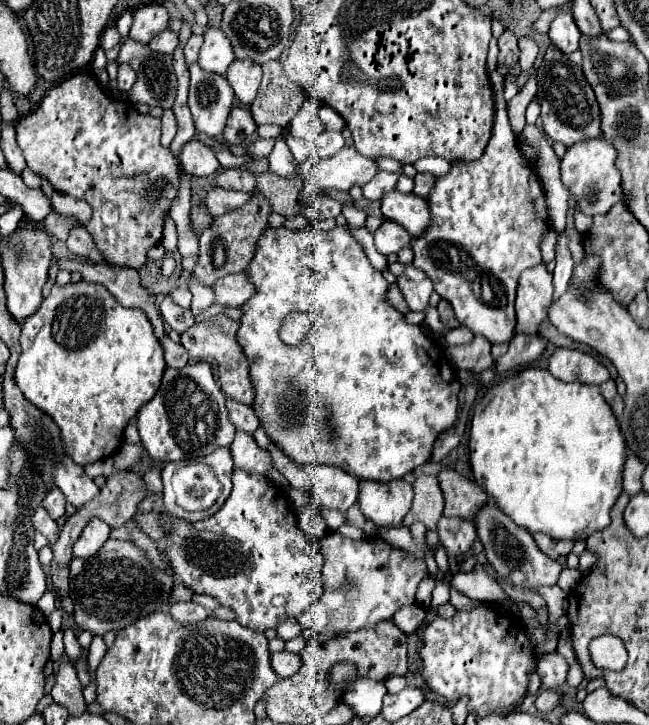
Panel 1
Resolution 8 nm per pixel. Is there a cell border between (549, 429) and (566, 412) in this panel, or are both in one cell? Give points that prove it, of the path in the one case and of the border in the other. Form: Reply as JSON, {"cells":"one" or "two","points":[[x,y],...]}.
{"cells":"one","points":[[554,419]]}

